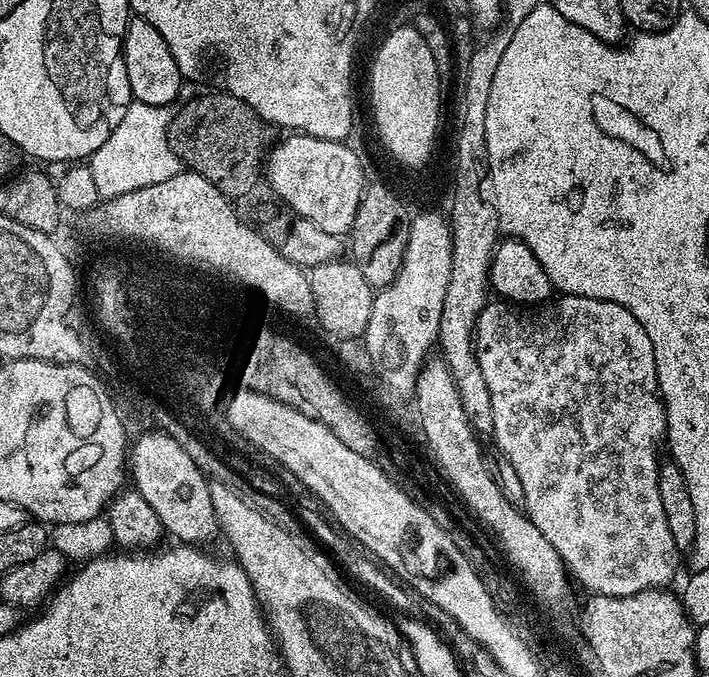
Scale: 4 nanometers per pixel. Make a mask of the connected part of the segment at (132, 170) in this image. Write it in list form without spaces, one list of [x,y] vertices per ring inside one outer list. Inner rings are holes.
[[[137,100],[128,105],[126,114],[122,114],[122,122],[114,126],[110,138],[106,138],[106,142],[102,142],[102,146],[86,160],[100,198],[157,185],[182,171],[181,162],[168,141],[168,127],[172,125],[173,115],[169,106],[146,106]]]

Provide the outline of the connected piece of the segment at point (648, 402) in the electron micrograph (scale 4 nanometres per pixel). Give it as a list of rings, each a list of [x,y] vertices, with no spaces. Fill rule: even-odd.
[[[557,295],[555,298],[535,306],[521,306],[511,302],[489,302],[487,306],[480,311],[476,319],[476,357],[478,358],[478,366],[482,366],[482,375],[486,378],[486,386],[490,390],[490,406],[494,406],[494,430],[491,439],[496,440],[496,444],[500,447],[499,455],[503,459],[510,462],[510,466],[514,466],[518,479],[522,482],[522,491],[526,493],[526,502],[524,508],[528,519],[534,522],[534,526],[538,526],[538,530],[542,530],[542,538],[546,538],[546,542],[550,542],[550,546],[554,546],[554,550],[558,550],[558,554],[562,558],[564,565],[570,571],[571,577],[576,579],[586,588],[589,593],[597,596],[629,596],[630,594],[638,594],[646,591],[647,588],[664,588],[676,576],[676,567],[680,564],[682,552],[676,548],[673,535],[666,524],[666,513],[662,508],[662,499],[659,493],[659,470],[662,465],[660,458],[660,444],[665,443],[668,423],[666,422],[666,414],[664,413],[664,400],[660,397],[660,383],[656,377],[656,367],[654,366],[654,346],[647,336],[646,330],[638,322],[638,318],[634,318],[634,314],[630,314],[630,310],[626,310],[626,306],[622,306],[618,302],[610,302],[609,300],[599,300],[598,298],[586,298],[585,296],[565,296]]]

